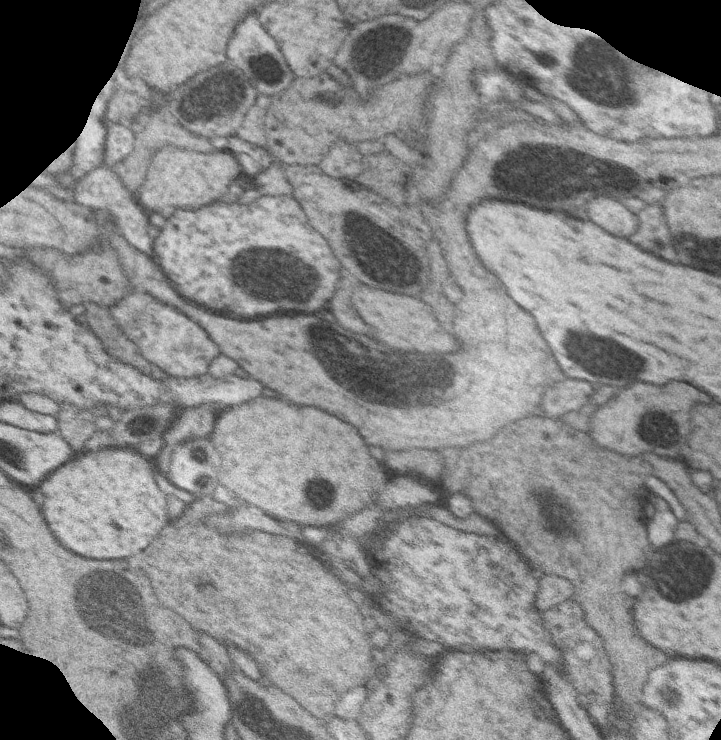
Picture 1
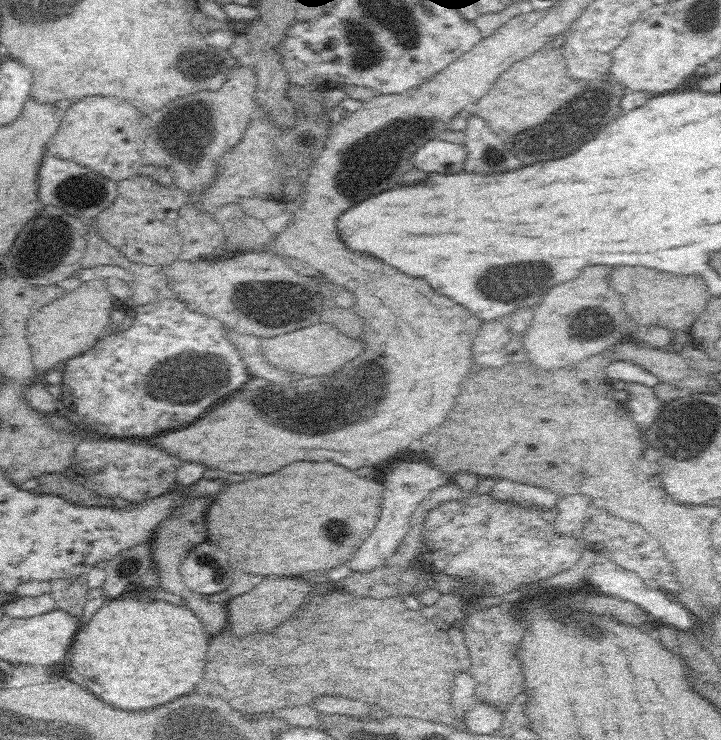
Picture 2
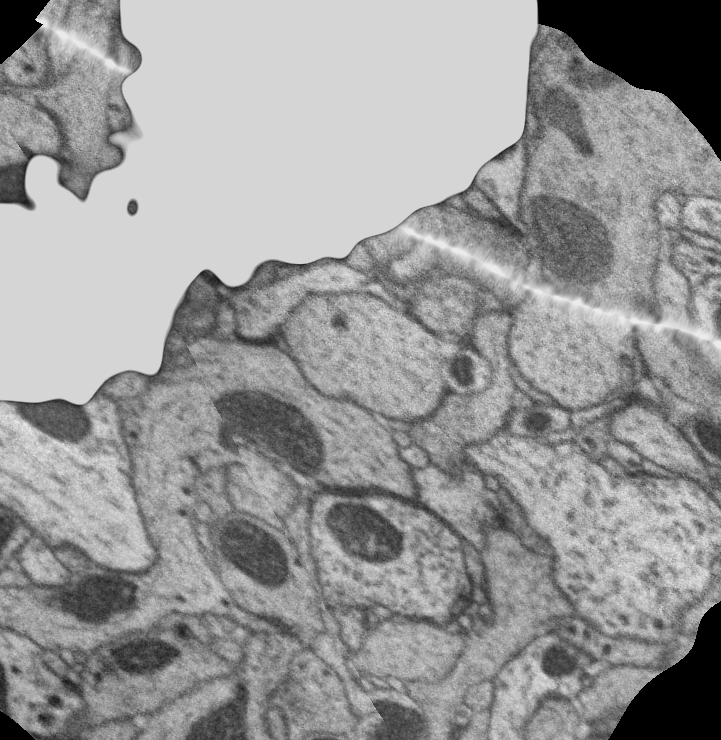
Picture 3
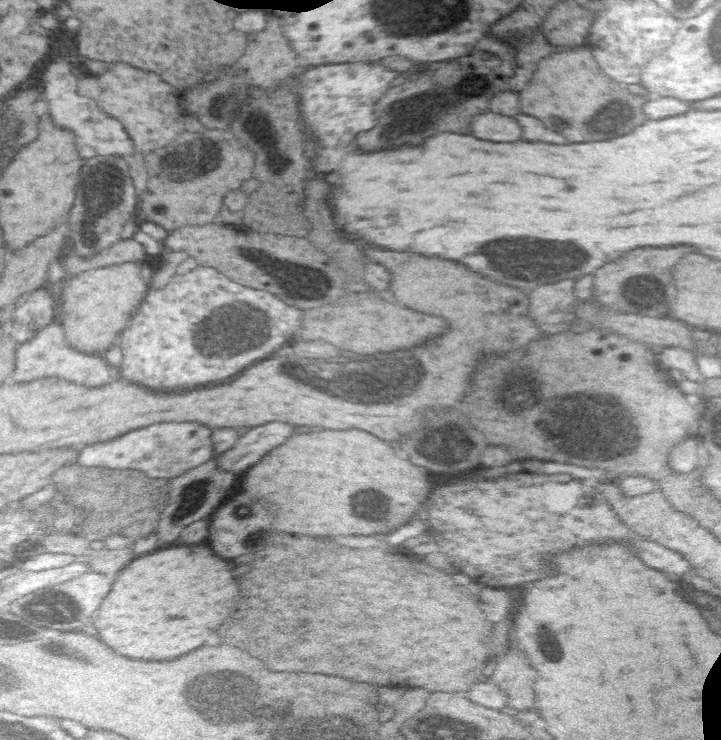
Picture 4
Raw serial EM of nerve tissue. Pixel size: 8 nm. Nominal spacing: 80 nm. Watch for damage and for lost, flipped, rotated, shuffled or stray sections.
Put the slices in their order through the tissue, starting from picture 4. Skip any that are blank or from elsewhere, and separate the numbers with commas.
4, 1, 2, 3

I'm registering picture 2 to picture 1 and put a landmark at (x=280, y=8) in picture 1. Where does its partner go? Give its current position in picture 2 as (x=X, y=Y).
(x=61, y=131)

